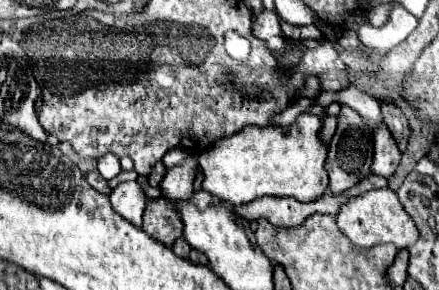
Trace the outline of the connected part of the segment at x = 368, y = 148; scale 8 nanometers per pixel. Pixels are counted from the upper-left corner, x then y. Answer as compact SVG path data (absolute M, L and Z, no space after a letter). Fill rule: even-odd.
M342 107L338 114L338 126L330 141L330 151L328 151L328 169L332 173L330 175L330 191L334 195L340 195L344 191L348 191L350 187L354 187L360 179L364 179L368 173L372 173L370 165L372 165L372 155L374 155L374 141L372 141L372 127L368 129L364 125L364 119L351 109L350 107ZM338 167L338 173L334 171Z

